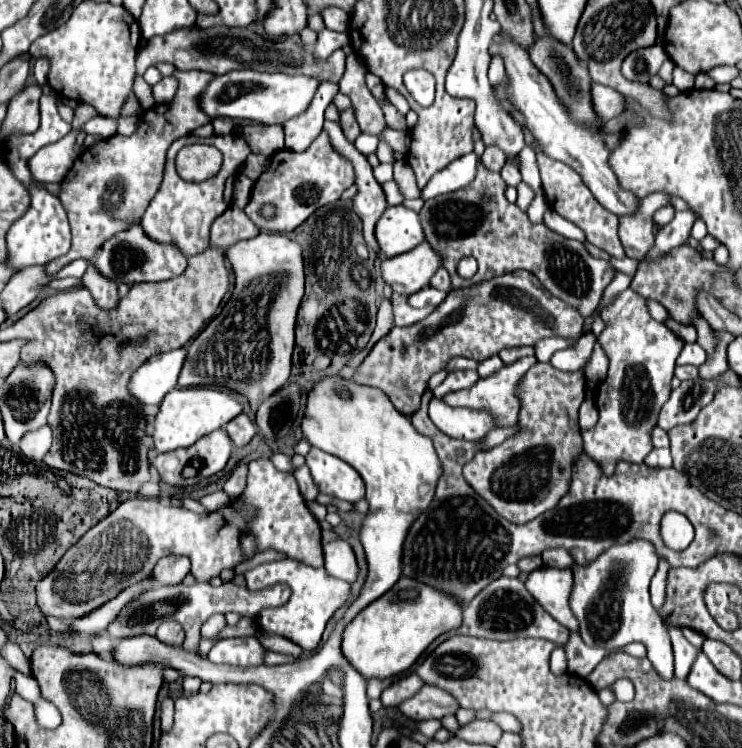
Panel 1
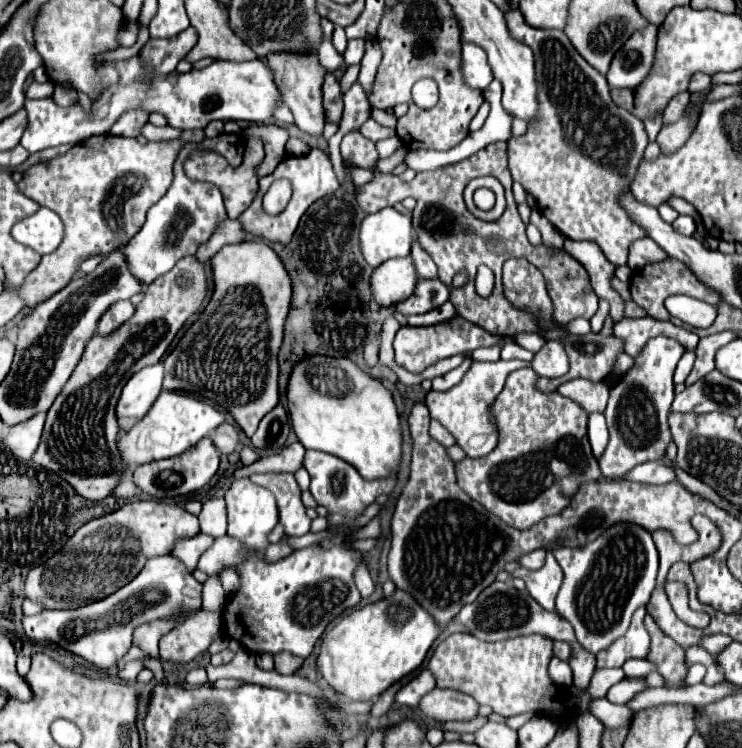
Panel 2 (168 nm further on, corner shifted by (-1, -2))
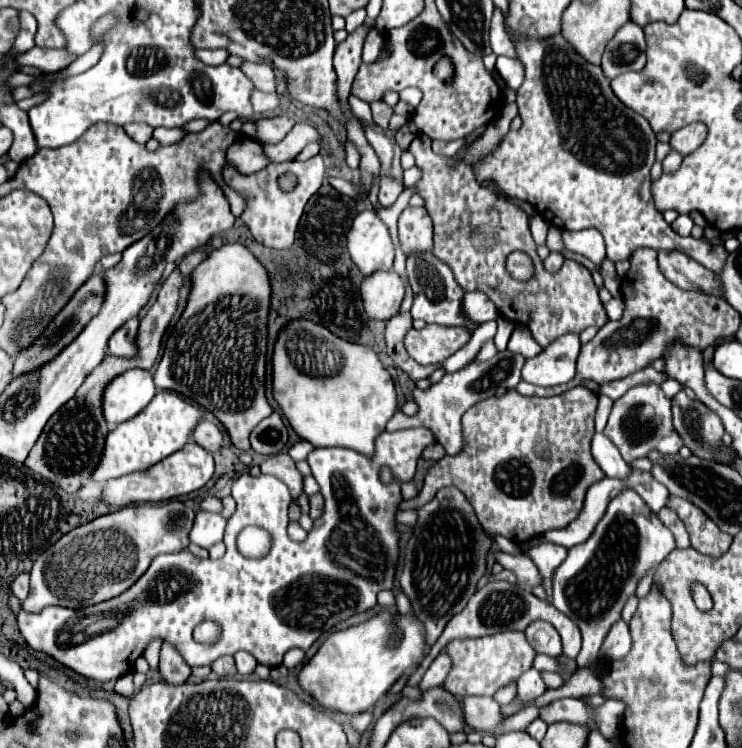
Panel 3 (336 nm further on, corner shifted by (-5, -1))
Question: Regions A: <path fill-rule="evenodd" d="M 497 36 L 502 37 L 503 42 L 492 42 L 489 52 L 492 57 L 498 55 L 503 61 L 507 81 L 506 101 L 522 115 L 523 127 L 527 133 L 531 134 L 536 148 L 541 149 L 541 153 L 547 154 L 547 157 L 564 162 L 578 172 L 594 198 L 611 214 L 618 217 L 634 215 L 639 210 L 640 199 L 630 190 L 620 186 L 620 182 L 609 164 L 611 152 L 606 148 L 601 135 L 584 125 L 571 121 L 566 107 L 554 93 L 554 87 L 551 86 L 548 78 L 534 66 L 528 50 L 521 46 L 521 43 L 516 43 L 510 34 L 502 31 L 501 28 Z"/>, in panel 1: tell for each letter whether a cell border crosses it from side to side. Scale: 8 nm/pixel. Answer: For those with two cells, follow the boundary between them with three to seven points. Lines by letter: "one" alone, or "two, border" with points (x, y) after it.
A: one

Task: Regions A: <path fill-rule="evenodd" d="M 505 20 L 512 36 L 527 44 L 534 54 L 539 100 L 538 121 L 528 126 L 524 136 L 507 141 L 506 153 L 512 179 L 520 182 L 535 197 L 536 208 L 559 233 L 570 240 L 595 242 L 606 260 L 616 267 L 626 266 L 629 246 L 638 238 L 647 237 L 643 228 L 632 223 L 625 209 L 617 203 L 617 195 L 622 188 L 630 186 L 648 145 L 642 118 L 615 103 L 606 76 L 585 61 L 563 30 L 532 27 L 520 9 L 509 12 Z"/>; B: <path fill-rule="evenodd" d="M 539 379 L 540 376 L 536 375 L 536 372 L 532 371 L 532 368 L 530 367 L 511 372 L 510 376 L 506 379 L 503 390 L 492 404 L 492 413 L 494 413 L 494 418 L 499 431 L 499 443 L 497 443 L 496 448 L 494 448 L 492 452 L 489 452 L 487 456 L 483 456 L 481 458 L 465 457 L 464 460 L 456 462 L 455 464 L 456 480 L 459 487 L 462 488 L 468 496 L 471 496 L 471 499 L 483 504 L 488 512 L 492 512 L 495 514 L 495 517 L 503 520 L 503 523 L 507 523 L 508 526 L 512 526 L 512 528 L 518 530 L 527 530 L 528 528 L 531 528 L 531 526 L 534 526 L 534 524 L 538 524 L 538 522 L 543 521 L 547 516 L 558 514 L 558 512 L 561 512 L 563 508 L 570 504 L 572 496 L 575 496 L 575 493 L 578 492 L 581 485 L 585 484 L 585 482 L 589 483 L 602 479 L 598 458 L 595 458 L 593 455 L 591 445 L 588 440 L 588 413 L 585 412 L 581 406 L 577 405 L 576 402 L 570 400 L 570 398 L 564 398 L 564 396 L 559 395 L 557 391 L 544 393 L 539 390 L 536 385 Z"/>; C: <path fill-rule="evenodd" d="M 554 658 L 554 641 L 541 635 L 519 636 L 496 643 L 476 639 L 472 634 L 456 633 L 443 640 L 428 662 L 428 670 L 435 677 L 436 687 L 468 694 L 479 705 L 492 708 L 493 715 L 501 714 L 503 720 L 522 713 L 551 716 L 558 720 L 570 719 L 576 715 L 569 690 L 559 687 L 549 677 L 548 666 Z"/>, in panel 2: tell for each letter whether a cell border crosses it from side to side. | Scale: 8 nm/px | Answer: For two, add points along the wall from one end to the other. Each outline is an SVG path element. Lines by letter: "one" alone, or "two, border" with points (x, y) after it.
A: one
B: one
C: one

